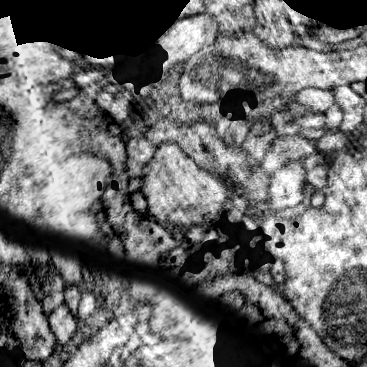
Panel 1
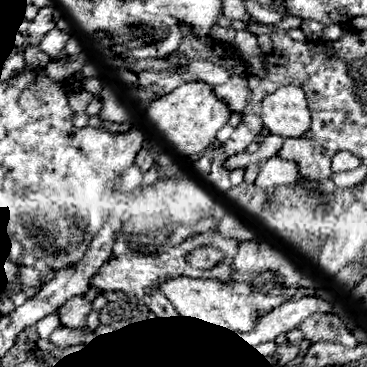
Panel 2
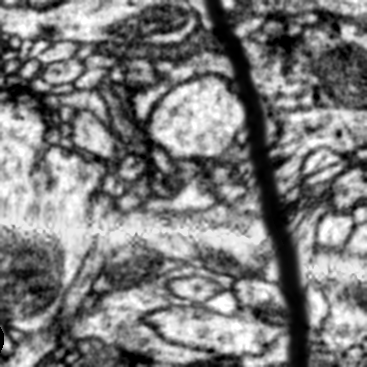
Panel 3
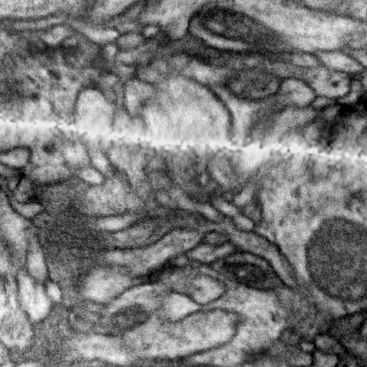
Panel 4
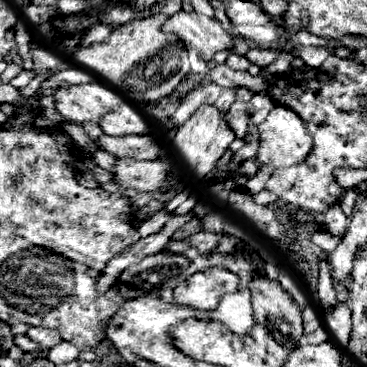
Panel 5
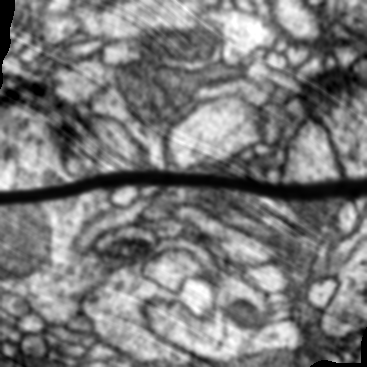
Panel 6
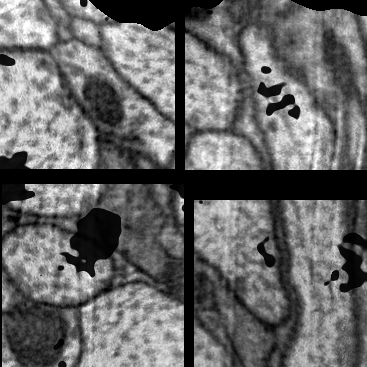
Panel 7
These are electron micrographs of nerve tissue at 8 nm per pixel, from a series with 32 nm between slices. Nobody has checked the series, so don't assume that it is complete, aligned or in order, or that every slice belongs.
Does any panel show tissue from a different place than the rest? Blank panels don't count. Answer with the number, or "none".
7

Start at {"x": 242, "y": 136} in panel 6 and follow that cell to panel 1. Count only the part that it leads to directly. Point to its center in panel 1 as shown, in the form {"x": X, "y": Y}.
{"x": 178, "y": 190}

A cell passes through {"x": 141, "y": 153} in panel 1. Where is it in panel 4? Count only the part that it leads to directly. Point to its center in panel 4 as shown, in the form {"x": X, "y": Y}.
{"x": 135, "y": 91}

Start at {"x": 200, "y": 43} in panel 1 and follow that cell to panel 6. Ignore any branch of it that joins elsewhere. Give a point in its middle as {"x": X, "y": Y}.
{"x": 243, "y": 35}

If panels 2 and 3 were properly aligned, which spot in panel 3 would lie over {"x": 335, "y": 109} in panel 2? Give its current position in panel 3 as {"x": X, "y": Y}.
{"x": 304, "y": 108}

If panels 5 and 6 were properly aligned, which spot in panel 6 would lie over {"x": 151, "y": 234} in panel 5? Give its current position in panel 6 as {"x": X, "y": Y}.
{"x": 121, "y": 206}

